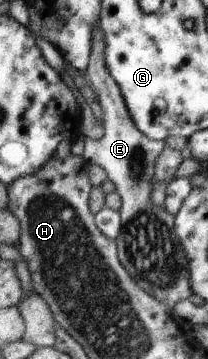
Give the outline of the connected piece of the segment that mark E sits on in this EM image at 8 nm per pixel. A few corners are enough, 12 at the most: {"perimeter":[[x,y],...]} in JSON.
{"perimeter":[[94,30],[104,135],[81,155],[120,197],[117,259],[154,299],[190,298],[175,216],[150,201],[166,147],[133,123]]}

